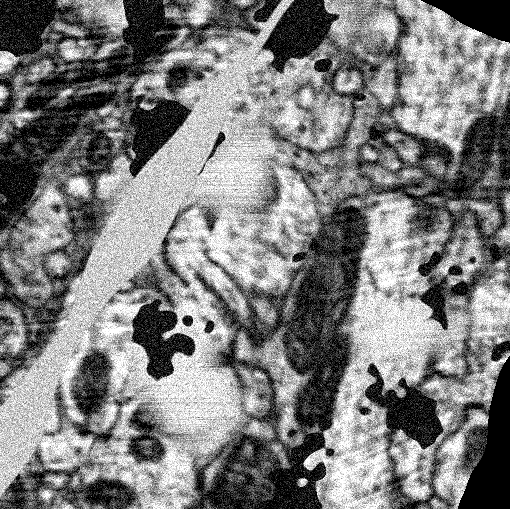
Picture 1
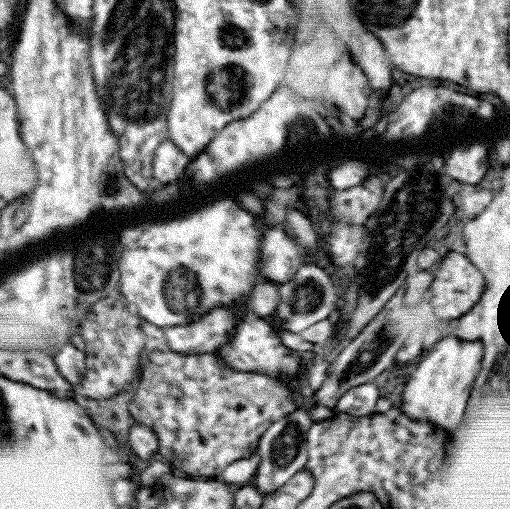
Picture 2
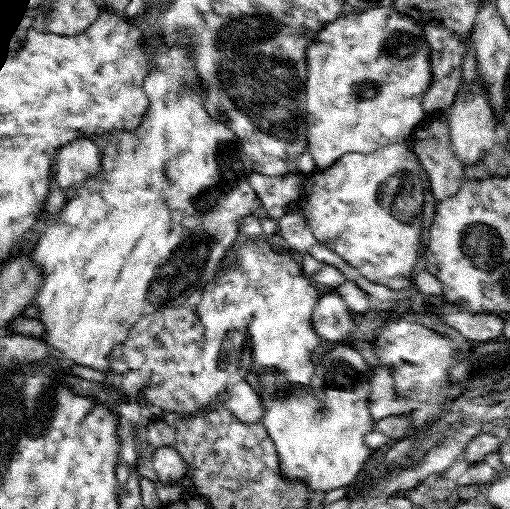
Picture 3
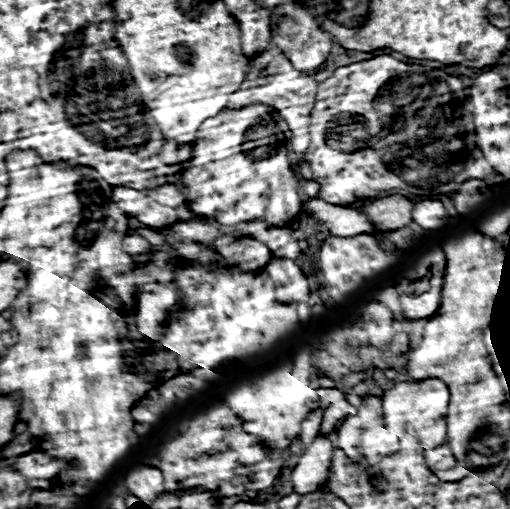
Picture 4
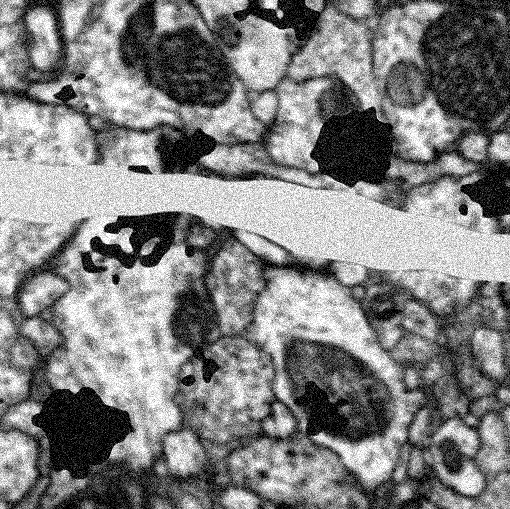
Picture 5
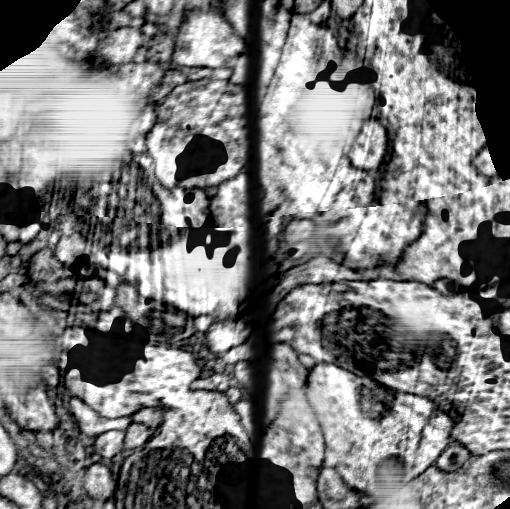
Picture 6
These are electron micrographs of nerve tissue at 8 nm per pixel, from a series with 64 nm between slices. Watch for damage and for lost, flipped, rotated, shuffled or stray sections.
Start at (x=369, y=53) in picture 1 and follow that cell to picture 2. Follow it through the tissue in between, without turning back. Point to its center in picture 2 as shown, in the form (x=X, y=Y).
(x=125, y=493)

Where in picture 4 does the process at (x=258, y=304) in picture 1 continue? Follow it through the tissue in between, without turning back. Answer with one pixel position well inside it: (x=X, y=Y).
(x=135, y=246)

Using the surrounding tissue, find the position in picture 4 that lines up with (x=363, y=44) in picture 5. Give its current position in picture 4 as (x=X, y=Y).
(x=307, y=87)

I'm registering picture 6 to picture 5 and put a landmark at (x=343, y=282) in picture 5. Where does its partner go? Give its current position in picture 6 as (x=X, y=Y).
(x=220, y=319)

